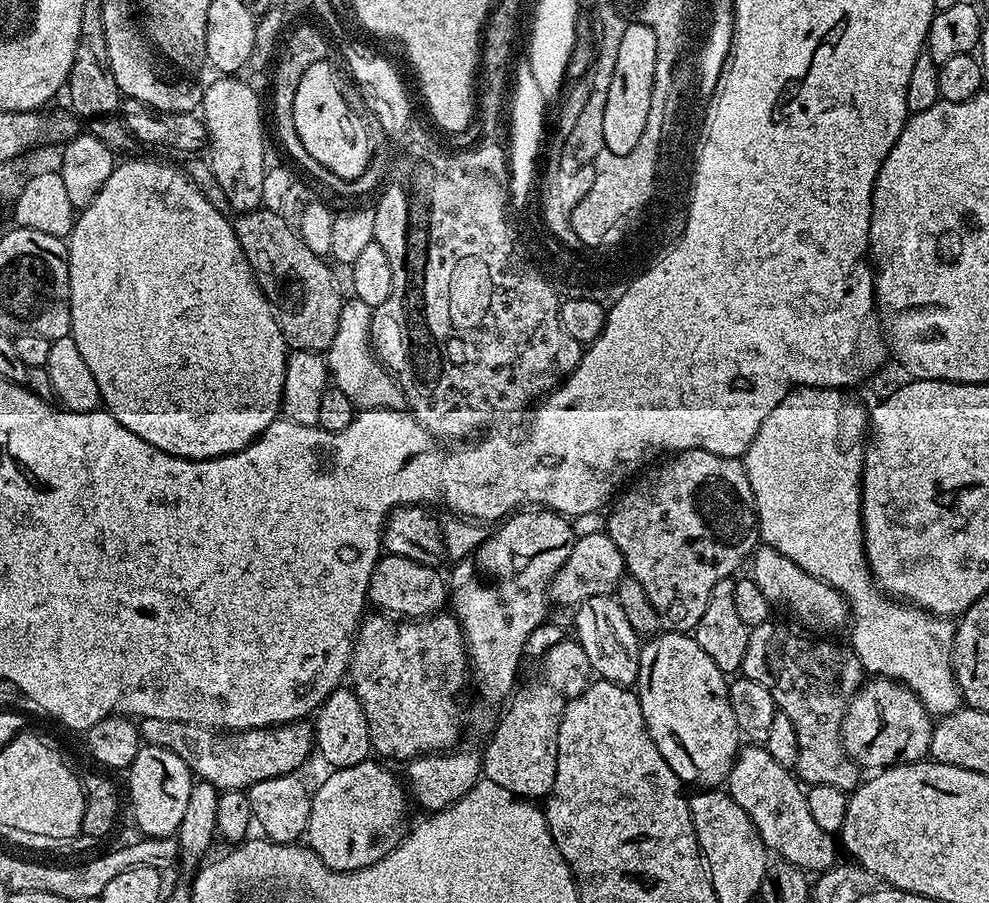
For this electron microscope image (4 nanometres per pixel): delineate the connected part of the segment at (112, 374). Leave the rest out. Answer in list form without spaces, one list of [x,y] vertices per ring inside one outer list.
[[[128,158],[123,161],[125,164],[120,162],[115,165],[105,185],[98,191],[97,197],[75,217],[72,225],[72,234],[67,237],[68,269],[70,270],[70,318],[72,319],[70,335],[74,338],[74,342],[78,342],[78,351],[81,352],[82,359],[86,361],[86,366],[90,366],[90,374],[94,374],[94,382],[98,382],[98,390],[100,391],[103,407],[118,422],[122,422],[122,426],[126,426],[126,430],[131,430],[133,434],[138,434],[138,438],[142,438],[142,442],[150,442],[150,446],[154,446],[166,454],[174,454],[178,458],[186,458],[187,460],[209,460],[215,456],[234,454],[238,450],[253,444],[266,430],[266,426],[270,426],[281,415],[280,399],[284,389],[284,375],[286,374],[286,362],[288,361],[290,349],[284,343],[282,330],[279,329],[279,322],[276,321],[276,309],[264,297],[252,273],[250,262],[247,261],[246,255],[243,254],[242,248],[239,246],[238,238],[233,228],[233,221],[225,213],[219,212],[214,206],[210,206],[206,198],[198,191],[198,187],[194,186],[194,182],[187,176],[183,167],[178,166],[178,168],[175,168],[174,165],[163,164],[160,160],[136,159]]]

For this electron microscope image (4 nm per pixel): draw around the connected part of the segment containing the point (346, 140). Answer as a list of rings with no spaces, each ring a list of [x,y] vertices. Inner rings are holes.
[[[328,60],[314,62],[314,66],[306,66],[298,78],[298,90],[294,93],[294,130],[298,130],[298,138],[302,138],[302,146],[306,146],[306,151],[318,162],[322,162],[326,170],[338,174],[338,178],[355,182],[361,174],[369,171],[368,159],[372,156],[372,144],[368,141],[367,126],[352,113],[352,108],[340,89],[340,80],[330,65]]]

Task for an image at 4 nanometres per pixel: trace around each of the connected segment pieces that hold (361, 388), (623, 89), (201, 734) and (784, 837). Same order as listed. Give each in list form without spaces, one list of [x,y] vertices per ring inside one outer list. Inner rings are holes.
[[[355,298],[343,301],[341,314],[338,316],[337,333],[326,351],[326,363],[331,383],[357,410],[365,408],[398,408],[405,407],[404,391],[396,377],[380,363],[372,346],[372,310],[366,302]]]
[[[631,24],[626,26],[618,42],[617,50],[620,52],[620,60],[617,61],[616,80],[613,81],[612,93],[609,96],[608,112],[605,117],[604,128],[607,128],[608,144],[615,153],[633,147],[633,141],[637,141],[644,128],[645,112],[649,109],[650,82],[654,80],[654,62],[656,61],[656,39],[650,26]]]
[[[146,718],[140,720],[138,727],[140,738],[144,744],[158,746],[162,750],[170,750],[170,754],[178,754],[182,762],[192,772],[197,781],[213,784],[217,790],[247,790],[253,784],[275,776],[290,776],[299,773],[300,767],[314,752],[314,732],[307,723],[275,724],[272,728],[251,728],[245,732],[230,732],[215,728],[204,728],[194,722],[178,722],[170,718]]]
[[[763,746],[741,747],[726,781],[726,791],[754,822],[769,853],[776,852],[785,864],[803,868],[805,873],[819,874],[838,863],[838,840],[835,835],[814,822],[810,815],[807,791],[789,769],[778,766]]]

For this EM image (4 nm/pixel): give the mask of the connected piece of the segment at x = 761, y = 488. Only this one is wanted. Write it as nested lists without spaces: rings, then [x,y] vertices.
[[[793,388],[766,422],[758,426],[754,442],[742,459],[750,490],[756,499],[756,523],[760,540],[767,547],[798,562],[806,574],[834,586],[848,602],[852,640],[850,647],[862,662],[865,673],[905,684],[933,717],[948,716],[962,706],[960,688],[952,673],[952,639],[956,629],[951,619],[934,616],[919,606],[897,602],[881,592],[864,551],[862,526],[862,478],[864,445],[868,434],[869,409],[851,391],[842,388]]]

